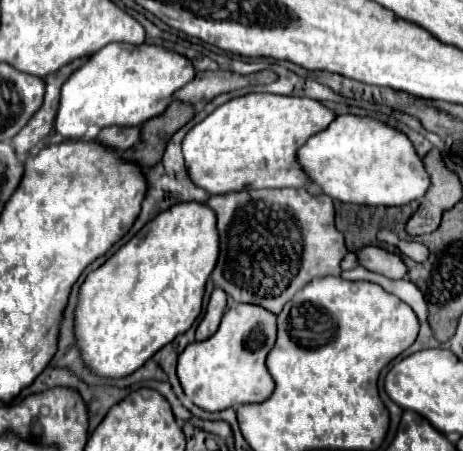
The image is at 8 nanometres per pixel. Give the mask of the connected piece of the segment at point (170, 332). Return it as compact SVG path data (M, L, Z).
M182 202L170 206L148 222L132 240L116 250L100 268L92 270L82 288L76 308L76 338L84 362L98 376L122 378L138 370L162 346L186 332L202 310L206 280L218 260L218 228L212 208L200 202Z

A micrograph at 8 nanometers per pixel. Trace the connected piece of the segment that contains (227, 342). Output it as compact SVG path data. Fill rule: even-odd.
M232 306L212 338L194 342L180 354L178 378L186 396L208 412L264 402L274 392L274 380L266 368L266 356L276 342L276 318L276 314L262 310L260 306Z

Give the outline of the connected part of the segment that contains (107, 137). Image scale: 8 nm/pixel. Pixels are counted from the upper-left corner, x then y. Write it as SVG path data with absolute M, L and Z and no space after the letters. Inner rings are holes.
M108 126L108 130L100 130L98 138L112 150L124 152L140 140L140 126Z

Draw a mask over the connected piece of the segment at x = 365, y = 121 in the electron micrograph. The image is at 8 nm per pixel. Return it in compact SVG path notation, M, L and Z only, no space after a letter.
M354 114L338 116L324 132L312 136L298 150L298 162L304 166L310 180L324 190L324 194L352 204L404 206L412 200L422 198L422 194L426 194L430 186L430 176L424 168L422 158L416 154L412 142L400 130L370 116L354 116Z

